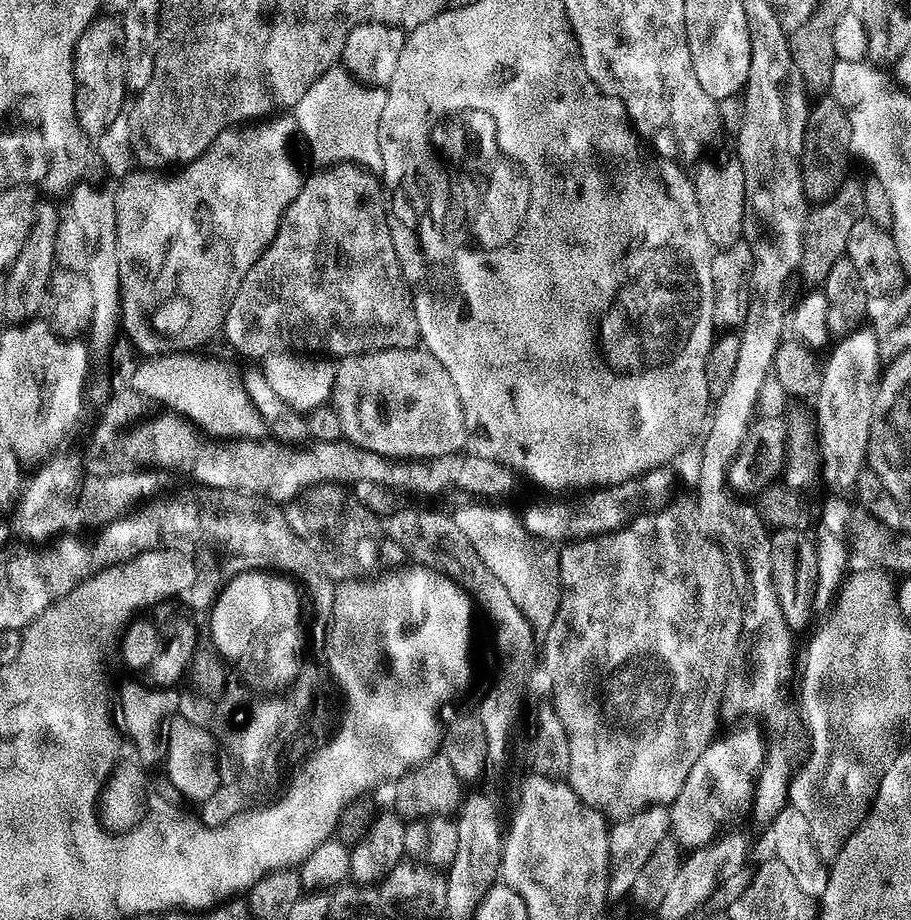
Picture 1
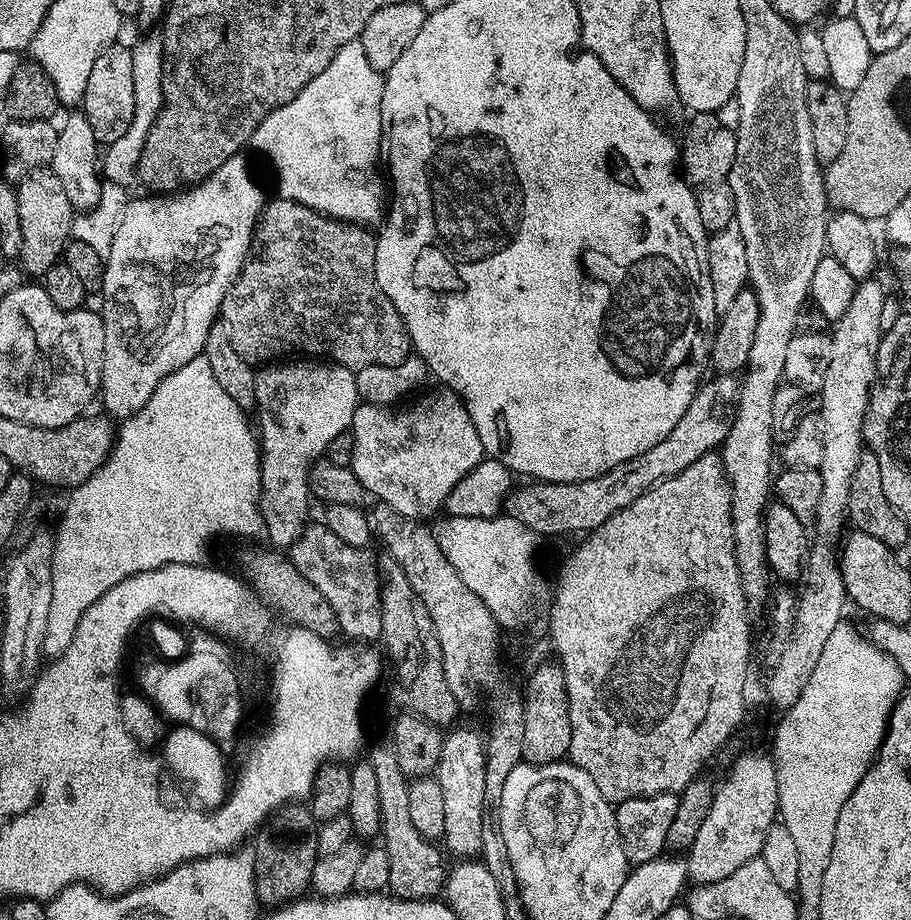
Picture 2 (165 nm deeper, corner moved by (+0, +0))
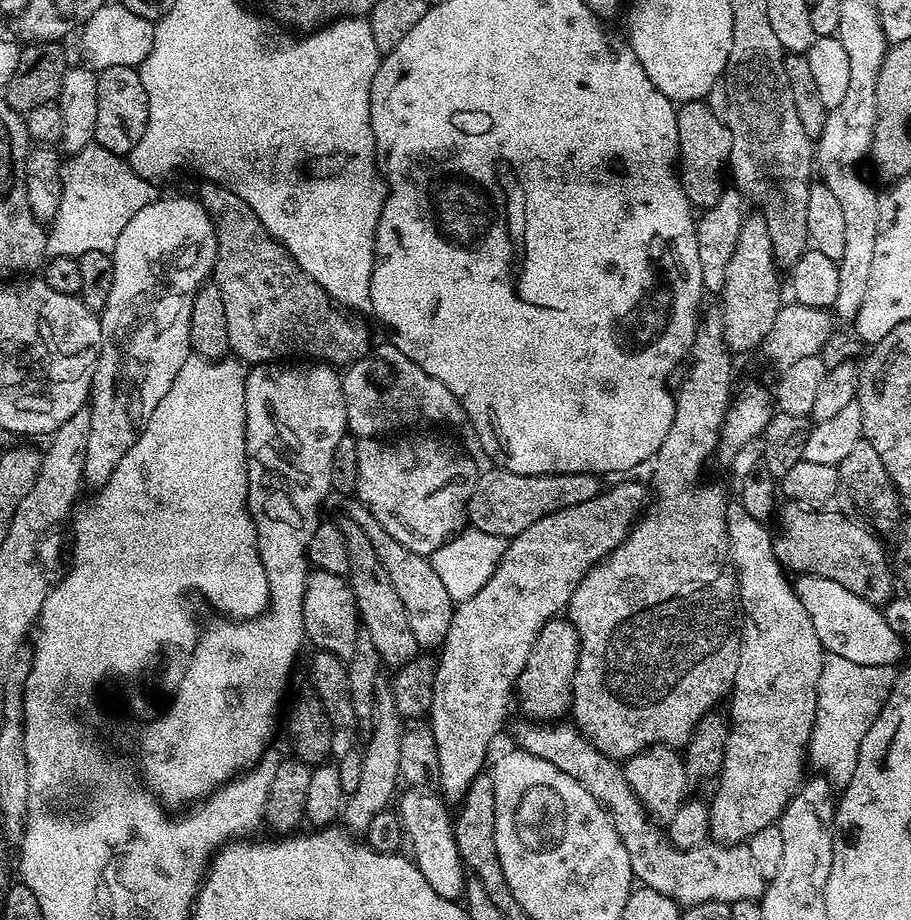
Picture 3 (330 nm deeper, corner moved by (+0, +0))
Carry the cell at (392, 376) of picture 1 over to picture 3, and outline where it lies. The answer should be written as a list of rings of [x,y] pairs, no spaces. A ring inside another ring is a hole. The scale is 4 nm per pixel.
[[[432,436],[364,438],[358,443],[355,495],[406,550],[431,557],[465,523],[478,467],[468,456]]]

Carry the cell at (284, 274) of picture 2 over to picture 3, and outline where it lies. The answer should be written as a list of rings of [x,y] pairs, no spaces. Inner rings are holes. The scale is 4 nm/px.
[[[204,182],[198,199],[215,218],[214,283],[218,290],[222,290],[222,303],[226,305],[226,334],[230,334],[228,347],[235,359],[248,366],[276,362],[281,358],[311,358],[332,366],[347,366],[373,351],[374,343],[367,326],[348,320],[349,313],[337,307],[328,297],[326,289],[306,270],[302,270],[302,266],[298,266],[294,257],[266,230],[266,226],[262,226],[258,214],[254,214],[254,210],[250,210],[250,206],[246,206],[238,194],[234,194],[225,185]]]

